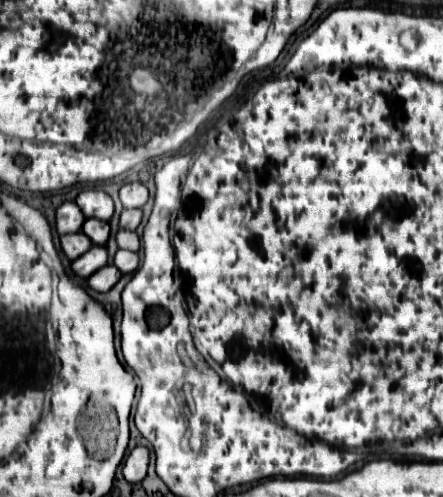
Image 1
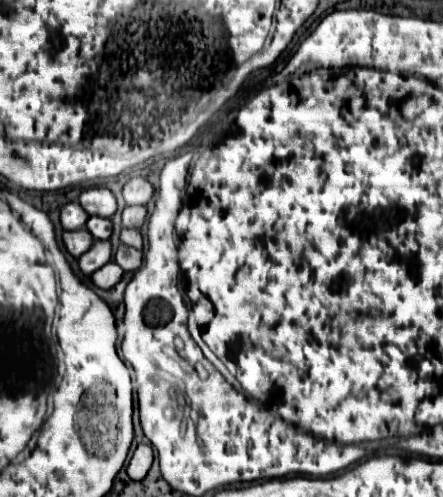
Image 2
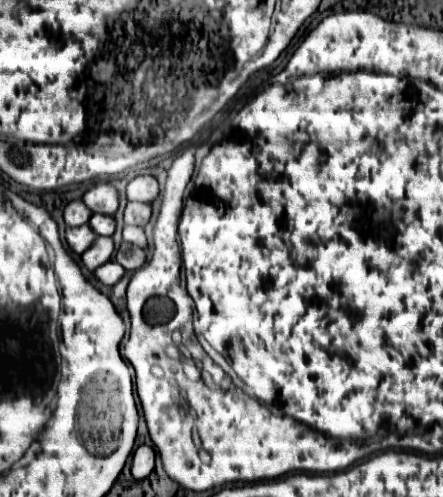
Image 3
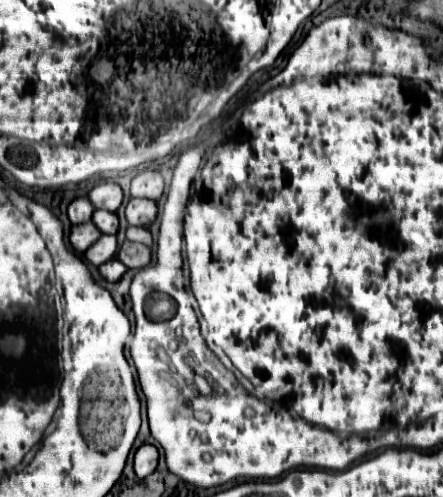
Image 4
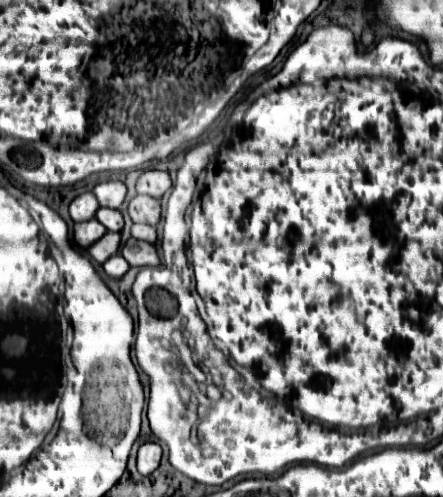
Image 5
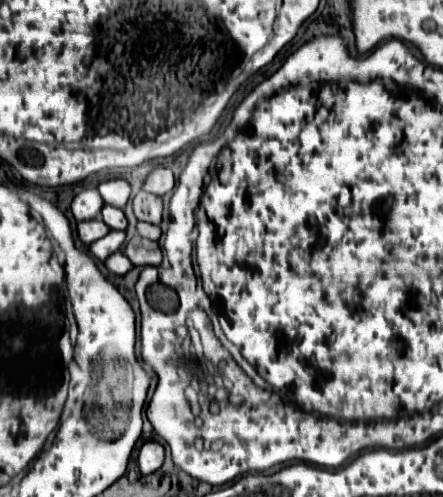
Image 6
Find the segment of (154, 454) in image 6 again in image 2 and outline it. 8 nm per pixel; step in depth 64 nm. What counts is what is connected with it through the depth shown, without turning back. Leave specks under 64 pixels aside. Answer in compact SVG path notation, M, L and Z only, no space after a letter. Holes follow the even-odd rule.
M138 444L138 448L134 450L134 456L130 460L130 466L128 466L128 476L132 480L142 480L148 474L152 460L154 460L152 448L146 444Z

